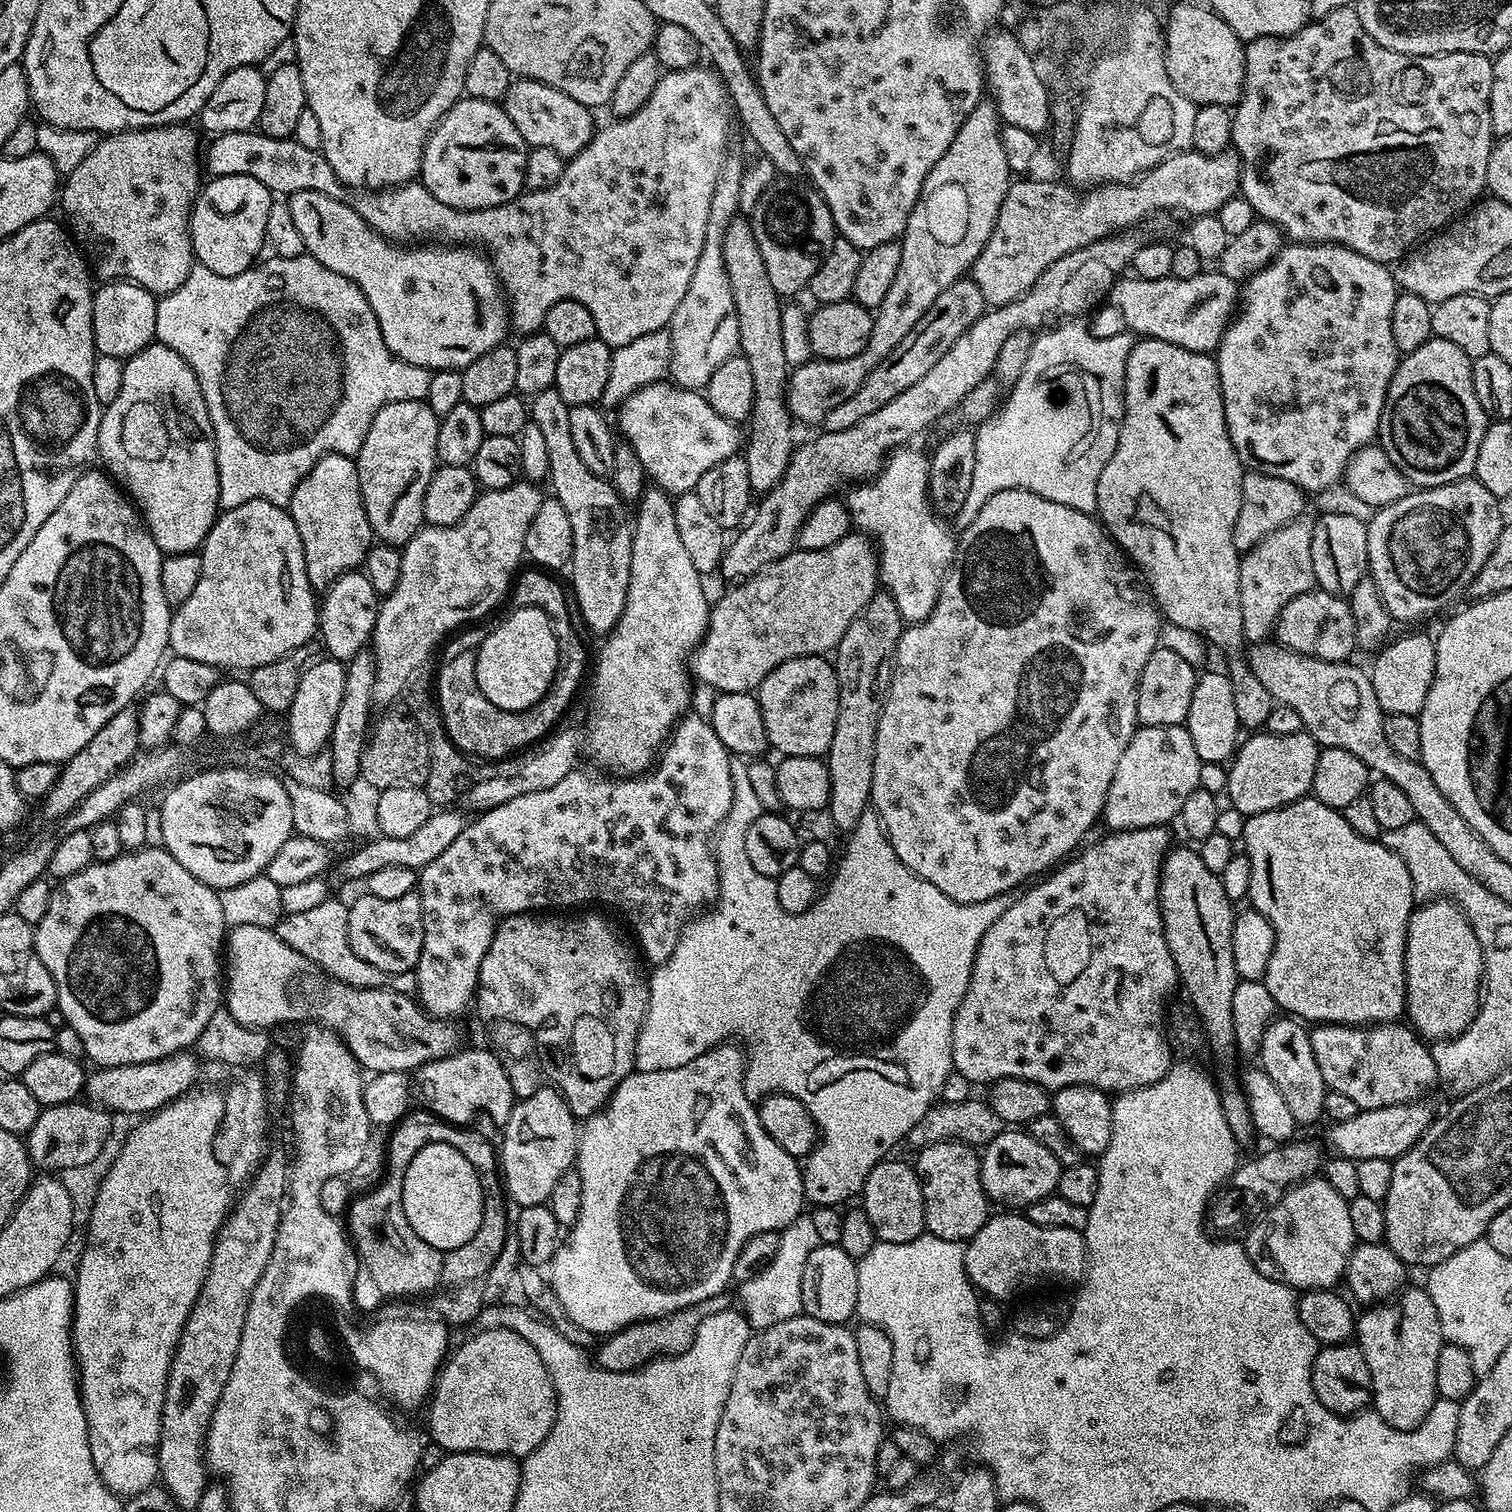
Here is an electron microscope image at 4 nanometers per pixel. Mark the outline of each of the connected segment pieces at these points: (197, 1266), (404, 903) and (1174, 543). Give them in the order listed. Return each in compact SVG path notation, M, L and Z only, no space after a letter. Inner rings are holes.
M244 1070L229 1082L225 1088L204 1088L193 1090L176 1100L171 1100L166 1107L157 1112L145 1115L140 1124L124 1140L120 1153L112 1160L108 1173L100 1180L96 1188L96 1197L92 1200L92 1209L88 1212L88 1245L80 1256L80 1265L74 1275L74 1291L72 1293L72 1343L78 1365L78 1383L80 1386L80 1402L84 1405L90 1454L96 1472L111 1492L121 1498L131 1498L142 1490L153 1487L157 1483L160 1471L156 1447L160 1441L162 1426L162 1402L166 1398L166 1382L170 1374L172 1359L180 1341L182 1330L196 1305L198 1294L204 1285L208 1267L212 1261L212 1251L216 1245L216 1235L220 1227L232 1211L242 1189L256 1174L257 1168L264 1162L270 1151L268 1145L268 1100L270 1093L263 1075L256 1070Z
M419 891L402 898L374 898L361 894L348 908L349 942L358 958L389 974L411 973L422 954L422 902Z
M1140 338L1135 341L1130 350L1130 354L1126 358L1126 370L1124 371L1124 417L1120 420L1120 433L1118 434L1118 446L1114 450L1114 454L1110 458L1110 462L1106 462L1106 466L1102 470L1102 474L1098 478L1098 490L1096 491L1096 512L1098 519L1105 528L1108 529L1108 535L1116 541L1116 545L1122 549L1125 556L1140 569L1143 573L1144 583L1148 585L1149 592L1152 593L1152 599L1156 601L1156 607L1160 609L1161 617L1167 623L1174 626L1180 626L1183 629L1194 631L1213 648L1221 648L1228 655L1226 664L1234 664L1234 656L1241 655L1242 649L1245 647L1244 627L1242 626L1242 594L1240 593L1240 558L1242 553L1234 546L1234 526L1238 522L1238 514L1242 506L1242 486L1244 485L1244 477L1246 469L1238 458L1238 454L1234 450L1234 442L1230 442L1230 434L1226 426L1226 418L1224 417L1224 403L1222 402L1222 386L1218 378L1218 366L1215 359L1207 352L1195 352L1194 350L1186 350L1182 346L1174 346L1170 342L1162 342L1161 340L1149 340Z

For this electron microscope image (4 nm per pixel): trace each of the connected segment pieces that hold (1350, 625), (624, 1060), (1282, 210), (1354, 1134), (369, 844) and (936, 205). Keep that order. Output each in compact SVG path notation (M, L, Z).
M1319 590L1298 594L1298 598L1286 602L1276 620L1274 636L1291 652L1301 652L1319 660L1347 661L1351 657L1348 655L1357 651L1354 614L1347 599Z
M584 910L579 914L521 914L518 916L505 916L497 923L496 932L492 935L490 946L482 958L480 967L480 983L476 992L475 1005L484 1004L488 1012L496 1012L496 1016L512 1016L512 1020L524 1020L524 1024L532 1024L536 1032L540 1032L540 1042L543 1051L556 1056L556 1080L560 1080L560 1095L563 1096L566 1106L570 1106L573 1116L587 1118L607 1104L614 1090L634 1070L636 1063L636 1039L640 1033L640 1027L644 1025L644 1015L648 1012L648 980L640 973L641 961L630 943L629 937L616 929L612 920L599 916L599 911Z
M1355 7L1334 10L1313 19L1293 36L1249 40L1244 49L1244 89L1232 112L1231 147L1240 157L1239 195L1254 206L1259 219L1277 224L1289 241L1297 244L1344 244L1374 262L1391 265L1429 234L1443 229L1449 222L1468 212L1481 199L1480 191L1483 193L1487 189L1486 162L1494 143L1490 126L1491 81L1492 60L1482 54L1455 52L1415 56L1398 54L1394 50L1386 50L1386 46L1378 46L1378 42L1374 42L1374 38L1362 30Z
M1424 1102L1366 1108L1354 1114L1354 1118L1346 1118L1346 1122L1333 1123L1332 1129L1328 1132L1328 1144L1335 1155L1351 1160L1386 1158L1394 1161L1416 1145L1418 1138L1422 1138L1433 1119L1434 1112L1431 1112Z
M444 806L433 811L432 816L426 818L426 822L422 822L422 826L418 826L418 830L414 830L414 834L406 834L406 838L390 838L379 835L376 839L364 840L360 844L361 848L357 852L350 853L341 864L341 878L363 881L370 874L375 874L386 866L406 866L417 870L426 867L430 862L434 862L434 858L438 858L438 854L442 854L442 850L450 847L450 842L454 842L454 838L458 838L458 834L462 834L466 816L455 812L456 810L455 807Z
M982 98L976 103L976 108L970 110L966 122L962 122L958 134L954 134L950 150L946 150L946 154L942 154L942 158L934 162L934 170L930 170L930 174L926 174L926 182L922 182L918 202L906 222L904 235L898 241L902 250L902 262L898 262L898 274L894 274L894 283L890 285L889 293L874 309L872 333L868 344L861 352L854 354L854 358L813 358L791 369L788 377L788 411L791 412L793 421L823 425L826 414L830 414L834 406L842 406L846 398L858 394L866 378L874 374L875 368L892 353L894 346L898 346L898 342L902 342L902 338L906 338L906 334L910 334L910 330L914 330L914 326L922 322L922 314L926 314L926 310L930 310L930 306L938 302L938 294L954 286L954 282L971 269L978 254L982 254L996 225L998 210L1002 210L1002 198L1006 198L1008 185L1014 180L1014 173L1006 162L1006 150L1002 146L1001 127L1000 111L991 99Z

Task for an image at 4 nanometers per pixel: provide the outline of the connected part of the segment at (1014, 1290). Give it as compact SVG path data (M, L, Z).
M1000 1210L989 1215L988 1221L967 1240L964 1246L964 1265L977 1293L997 1302L1005 1302L1011 1296L1024 1292L1027 1288L1036 1288L1039 1284L1072 1284L1083 1281L1088 1270L1088 1248L1084 1244L1084 1234L1078 1230L1038 1226L1030 1222L1027 1215L1016 1210Z

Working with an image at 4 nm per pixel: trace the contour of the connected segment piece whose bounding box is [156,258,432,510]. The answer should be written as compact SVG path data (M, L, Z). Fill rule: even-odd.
M279 258L261 259L237 276L223 276L199 262L193 263L190 274L178 290L159 297L156 302L156 340L165 349L177 352L177 357L186 357L190 370L198 378L198 386L202 390L202 398L206 398L206 410L210 414L210 422L216 439L216 465L218 466L218 486L220 487L220 506L227 510L234 506L242 506L242 502L265 500L274 502L274 506L287 508L292 500L294 490L306 474L324 456L337 452L343 456L355 456L362 450L362 442L366 442L366 434L374 422L374 414L384 404L399 400L427 401L430 390L432 372L427 368L419 368L410 362L402 362L382 342L382 330L378 326L378 318L374 318L374 310L370 310L370 302L358 290L350 278L342 274L334 274L334 270L326 270L322 262L311 258Z

